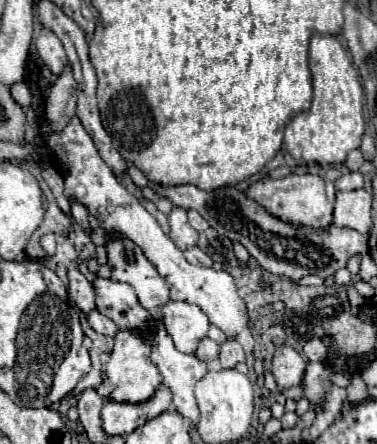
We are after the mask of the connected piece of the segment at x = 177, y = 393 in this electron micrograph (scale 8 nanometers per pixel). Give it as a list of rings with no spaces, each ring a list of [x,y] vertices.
[[[163,327],[155,329],[149,335],[149,343],[153,347],[151,361],[155,361],[155,365],[159,367],[161,375],[163,375],[163,383],[173,391],[173,407],[183,417],[187,417],[193,423],[193,427],[197,427],[197,423],[199,423],[199,407],[197,407],[197,401],[195,401],[195,395],[193,395],[193,387],[207,373],[207,363],[199,361],[195,355],[187,355],[187,353],[177,351],[175,345],[173,345],[173,341],[171,341],[171,337],[165,333]]]

